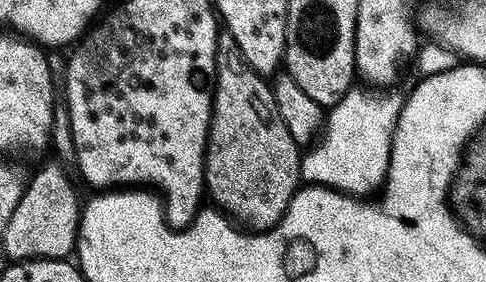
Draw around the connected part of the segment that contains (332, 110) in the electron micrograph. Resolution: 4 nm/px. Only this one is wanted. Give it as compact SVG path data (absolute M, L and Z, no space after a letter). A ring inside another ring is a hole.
M364 87L356 88L328 109L323 135L301 157L301 178L306 185L322 184L348 196L365 198L384 185L403 96L393 92L397 90L382 91L385 93L379 96Z

